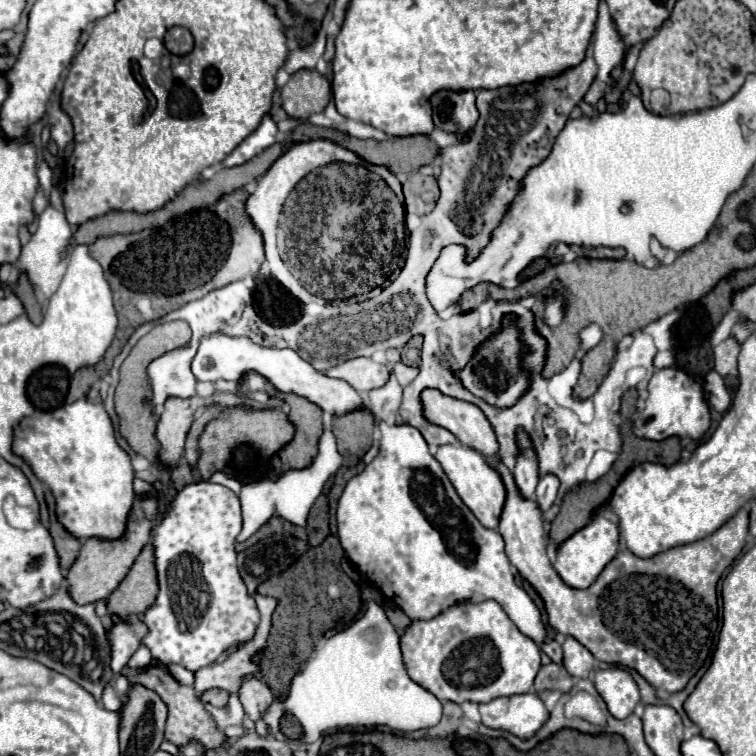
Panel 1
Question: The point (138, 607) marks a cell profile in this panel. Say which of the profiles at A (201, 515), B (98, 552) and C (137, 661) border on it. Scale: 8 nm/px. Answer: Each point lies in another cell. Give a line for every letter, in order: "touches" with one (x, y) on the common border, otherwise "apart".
A: touches (156, 577)
B: touches (127, 572)
C: apart

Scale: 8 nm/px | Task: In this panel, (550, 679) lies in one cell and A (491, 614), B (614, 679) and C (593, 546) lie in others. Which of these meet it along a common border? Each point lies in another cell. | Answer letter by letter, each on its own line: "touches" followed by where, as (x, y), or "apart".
A: touches (535, 678)
B: apart
C: apart

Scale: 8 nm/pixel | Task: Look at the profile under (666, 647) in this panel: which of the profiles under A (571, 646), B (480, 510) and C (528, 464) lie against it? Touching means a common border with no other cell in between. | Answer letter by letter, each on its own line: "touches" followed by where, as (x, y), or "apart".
A: touches (584, 646)
B: touches (499, 473)
C: touches (519, 492)

